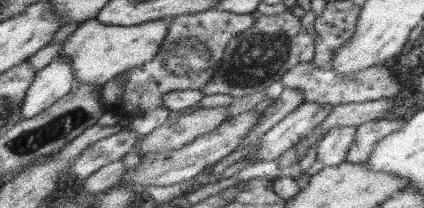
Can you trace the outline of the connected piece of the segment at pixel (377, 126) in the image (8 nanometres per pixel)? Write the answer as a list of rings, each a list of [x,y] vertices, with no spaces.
[[[386,117],[357,126],[356,138],[346,153],[346,161],[352,164],[366,163],[376,145],[385,137],[401,128],[405,117]]]

